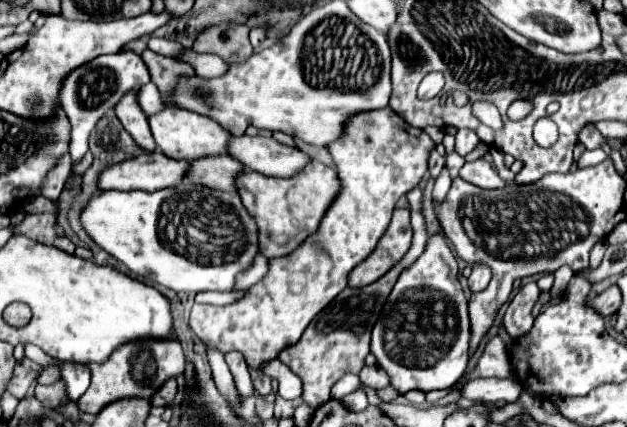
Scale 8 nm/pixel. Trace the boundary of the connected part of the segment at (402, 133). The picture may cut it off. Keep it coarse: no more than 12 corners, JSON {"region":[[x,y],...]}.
{"region":[[381,107],[327,149],[319,229],[189,325],[253,369],[295,345],[371,255],[435,143]]}

